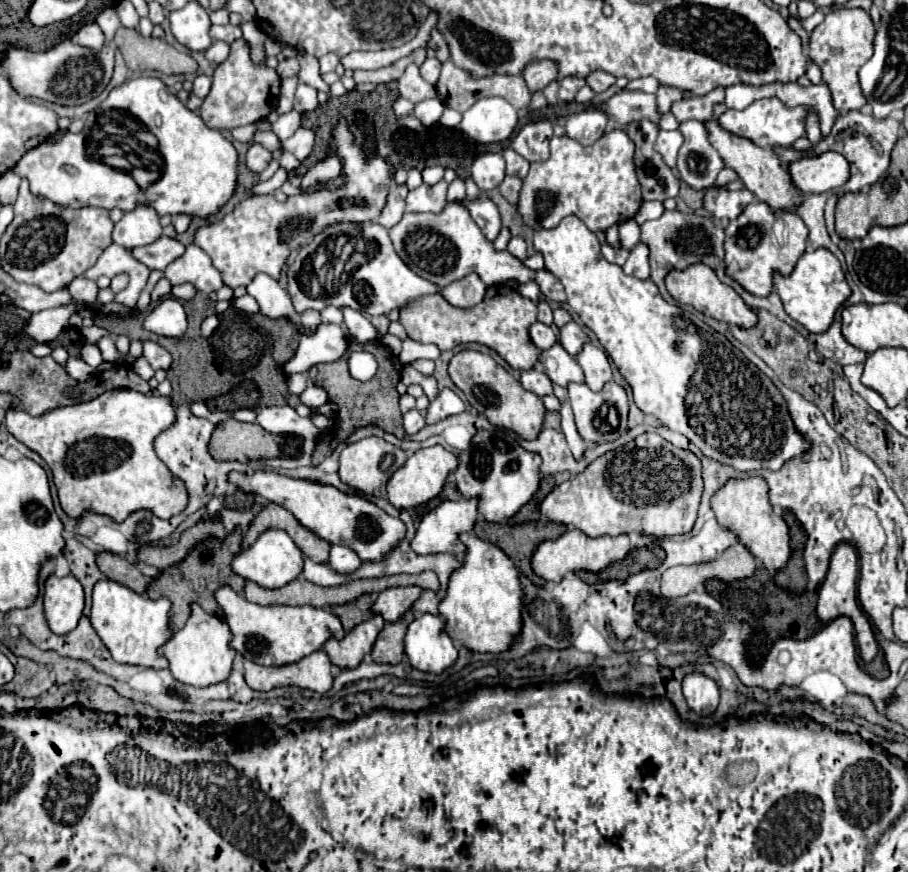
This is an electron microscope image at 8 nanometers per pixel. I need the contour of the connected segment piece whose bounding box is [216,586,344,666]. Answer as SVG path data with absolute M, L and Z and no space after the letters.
M224 586L216 592L216 600L226 614L226 622L232 632L232 648L240 652L246 660L260 666L280 666L294 664L304 656L320 650L328 638L342 640L344 630L340 620L322 608L312 606L258 606L248 602L244 596L236 594L232 588Z

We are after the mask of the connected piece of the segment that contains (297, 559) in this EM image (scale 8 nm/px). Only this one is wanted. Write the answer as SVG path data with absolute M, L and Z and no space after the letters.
M266 530L250 548L242 550L232 562L232 570L238 576L256 582L262 588L282 588L284 584L296 580L302 568L304 568L302 552L284 530Z

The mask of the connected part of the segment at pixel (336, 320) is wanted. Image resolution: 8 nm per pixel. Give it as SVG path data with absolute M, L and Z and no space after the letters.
M334 306L324 308L320 314L322 314L322 322L324 322L324 324L342 324L342 322L344 322L342 310L340 310L340 308L334 308Z

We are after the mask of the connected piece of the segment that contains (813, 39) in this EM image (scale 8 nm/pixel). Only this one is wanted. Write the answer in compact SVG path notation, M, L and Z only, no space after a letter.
M860 8L830 10L826 14L824 22L818 24L810 32L810 46L808 46L810 62L820 66L822 82L830 88L832 102L838 112L860 110L866 104L866 98L862 96L862 90L858 84L858 68L872 56L874 34L876 34L876 30L870 20L870 14Z

